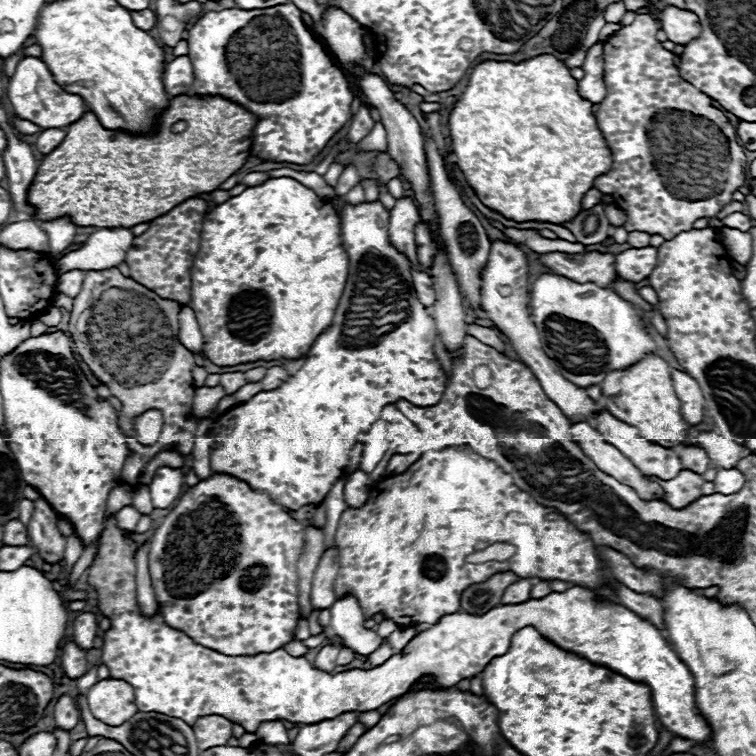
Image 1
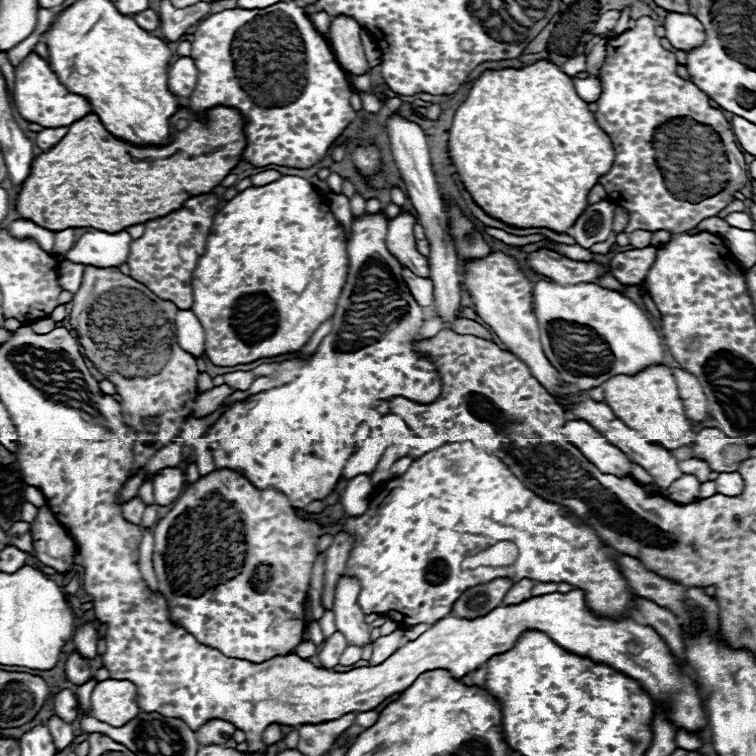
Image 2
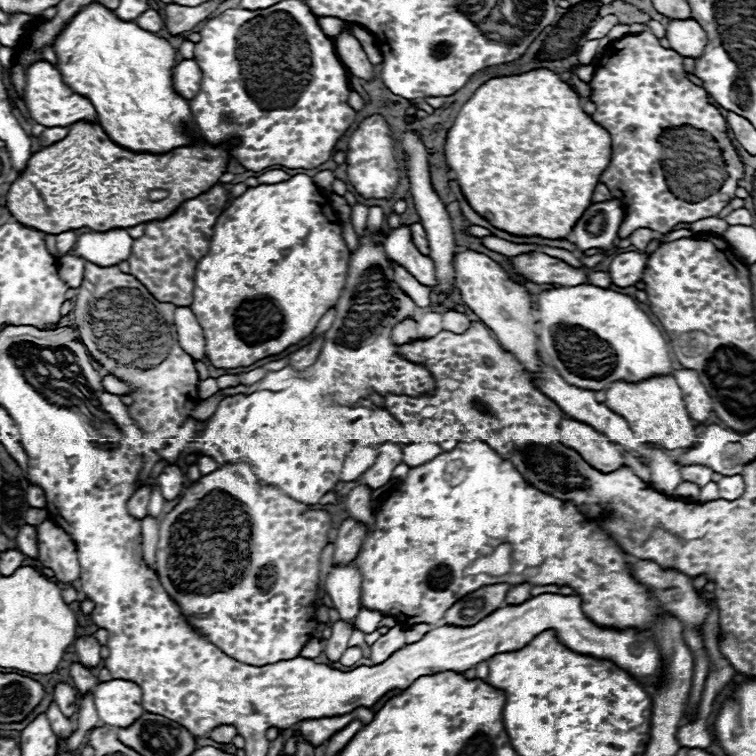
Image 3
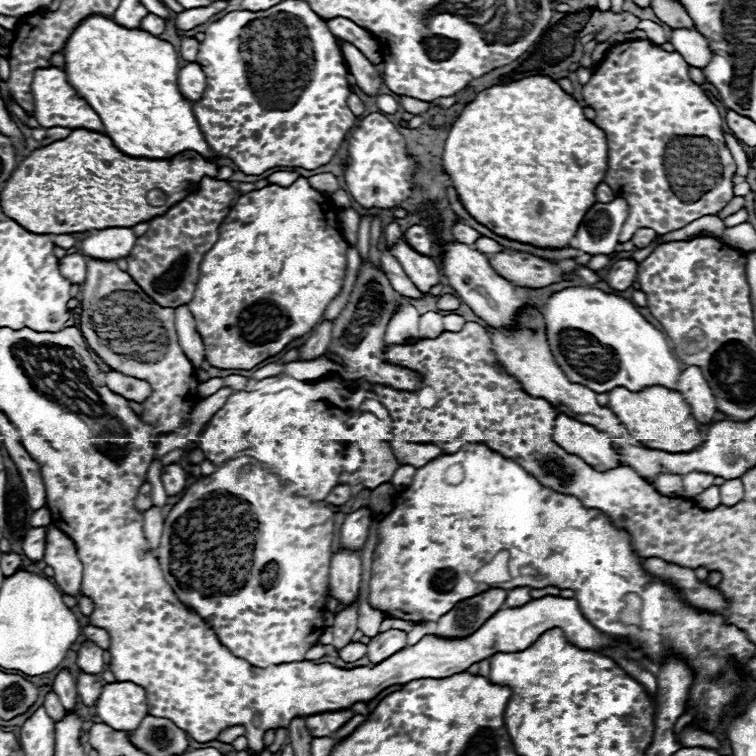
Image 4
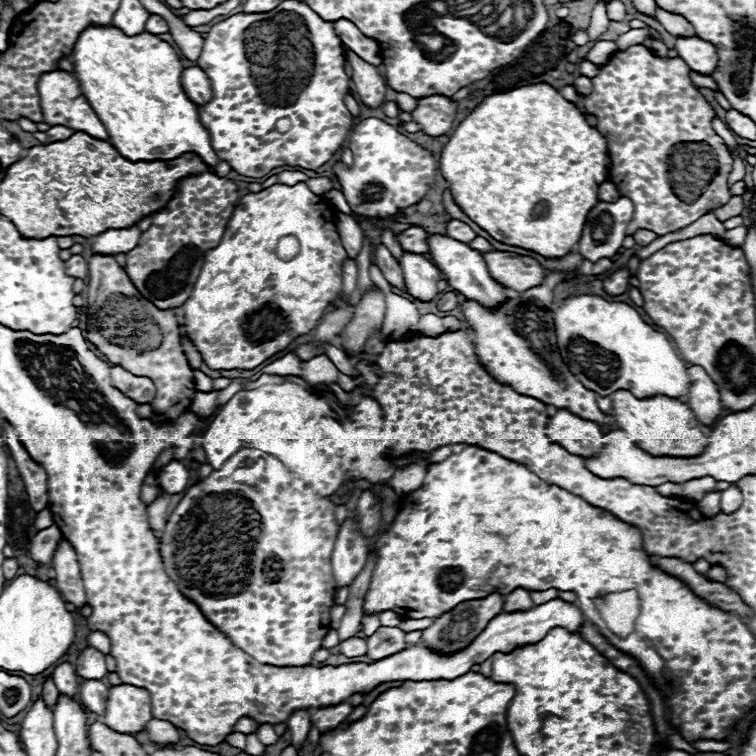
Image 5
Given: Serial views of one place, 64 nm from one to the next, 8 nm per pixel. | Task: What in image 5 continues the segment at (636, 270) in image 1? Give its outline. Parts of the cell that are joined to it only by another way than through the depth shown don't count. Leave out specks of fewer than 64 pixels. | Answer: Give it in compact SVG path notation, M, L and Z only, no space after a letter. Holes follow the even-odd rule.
M628 268L612 272L610 278L604 280L604 292L608 296L620 296L620 294L624 294L628 290L628 278L630 278Z

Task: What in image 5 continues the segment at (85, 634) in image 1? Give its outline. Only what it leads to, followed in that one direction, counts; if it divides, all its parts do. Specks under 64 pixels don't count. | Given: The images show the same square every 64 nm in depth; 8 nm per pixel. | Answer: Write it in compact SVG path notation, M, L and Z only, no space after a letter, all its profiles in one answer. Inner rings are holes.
M86 648L78 656L74 666L76 666L78 676L82 676L84 680L102 680L108 674L106 662L104 662L104 654L98 652L96 648Z

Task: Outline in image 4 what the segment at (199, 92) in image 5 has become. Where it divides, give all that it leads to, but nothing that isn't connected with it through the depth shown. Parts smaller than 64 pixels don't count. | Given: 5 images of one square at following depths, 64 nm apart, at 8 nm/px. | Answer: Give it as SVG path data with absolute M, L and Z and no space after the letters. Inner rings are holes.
M194 62L180 68L178 82L180 82L180 92L188 100L200 100L204 90L206 90L206 76L204 76L202 68L198 64L194 64Z

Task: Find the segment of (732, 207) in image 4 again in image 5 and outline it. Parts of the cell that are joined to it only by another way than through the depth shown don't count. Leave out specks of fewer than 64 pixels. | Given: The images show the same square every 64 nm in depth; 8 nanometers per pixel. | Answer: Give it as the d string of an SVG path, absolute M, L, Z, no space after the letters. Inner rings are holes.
M732 196L724 206L716 208L712 214L714 214L720 222L724 222L724 220L728 220L728 218L732 218L732 216L742 214L742 208L744 208L744 200L742 200L742 196Z

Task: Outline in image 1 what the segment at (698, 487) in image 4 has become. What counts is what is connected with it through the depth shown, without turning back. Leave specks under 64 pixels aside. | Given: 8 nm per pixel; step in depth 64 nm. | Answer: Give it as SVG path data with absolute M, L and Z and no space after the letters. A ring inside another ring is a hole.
M684 446L680 452L680 462L684 470L692 470L700 476L710 468L710 460L704 450L700 450L700 446Z

